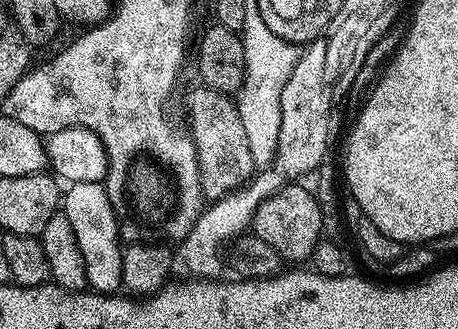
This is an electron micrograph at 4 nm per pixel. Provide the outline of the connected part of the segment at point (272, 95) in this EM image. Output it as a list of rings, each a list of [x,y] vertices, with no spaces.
[[[267,34],[263,38],[243,38],[243,59],[247,62],[247,69],[243,73],[243,85],[237,94],[237,105],[241,124],[245,124],[245,136],[249,136],[249,152],[253,152],[253,160],[256,167],[270,167],[276,156],[278,148],[278,134],[281,128],[281,96],[282,89],[285,88],[290,74],[295,68],[296,56],[285,56],[278,58],[275,50],[279,50],[279,45],[283,43],[275,34]]]

